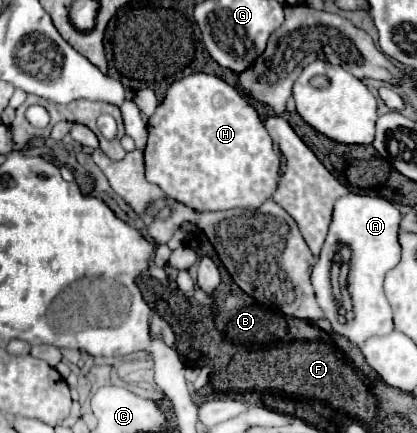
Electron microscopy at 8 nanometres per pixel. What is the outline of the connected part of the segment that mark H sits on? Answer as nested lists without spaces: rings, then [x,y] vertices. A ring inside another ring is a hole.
[[[192,73],[174,81],[164,101],[148,119],[148,143],[144,149],[146,179],[162,187],[162,191],[196,211],[220,209],[256,209],[272,199],[280,183],[280,155],[274,151],[272,139],[248,99],[232,85],[216,75]]]

